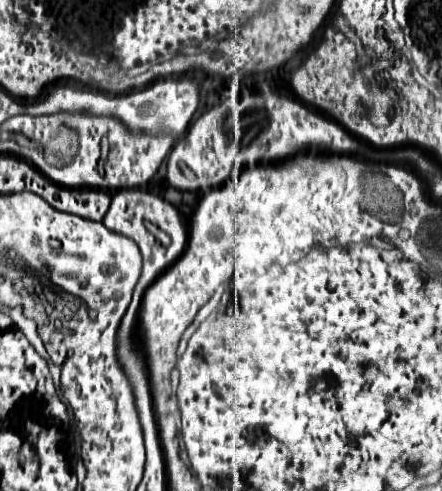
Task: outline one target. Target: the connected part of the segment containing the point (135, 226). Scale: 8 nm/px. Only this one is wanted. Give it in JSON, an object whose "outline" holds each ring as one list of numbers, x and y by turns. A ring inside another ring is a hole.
{"outline":[[140,188,122,189,112,195,110,209,102,221,110,231,130,237,144,257,144,267,162,267,162,273,178,261,186,247,186,227,174,205,164,201,161,195]]}

